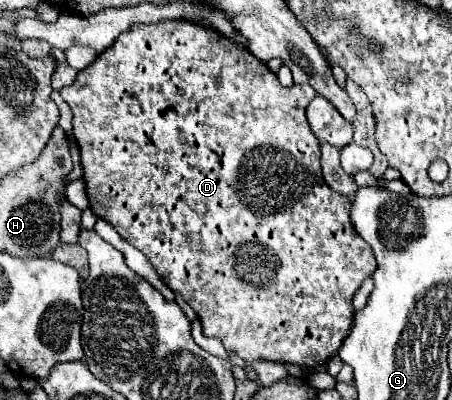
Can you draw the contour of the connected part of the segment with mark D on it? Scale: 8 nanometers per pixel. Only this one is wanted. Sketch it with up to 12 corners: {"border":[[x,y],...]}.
{"border":[[132,26],[60,94],[92,212],[244,362],[376,270],[284,88]]}

